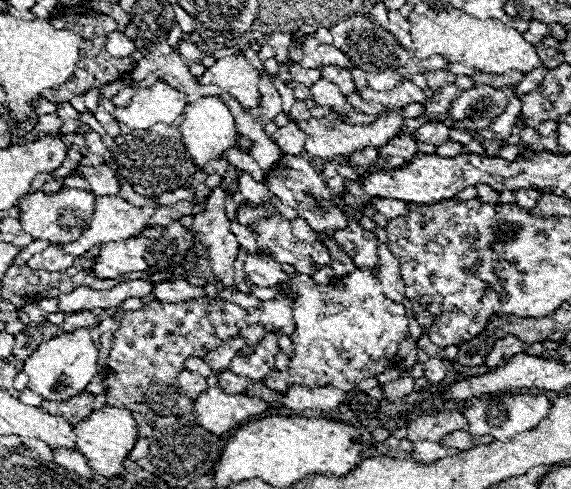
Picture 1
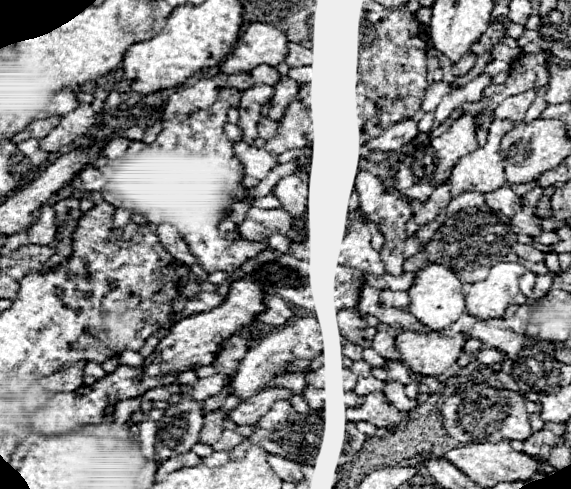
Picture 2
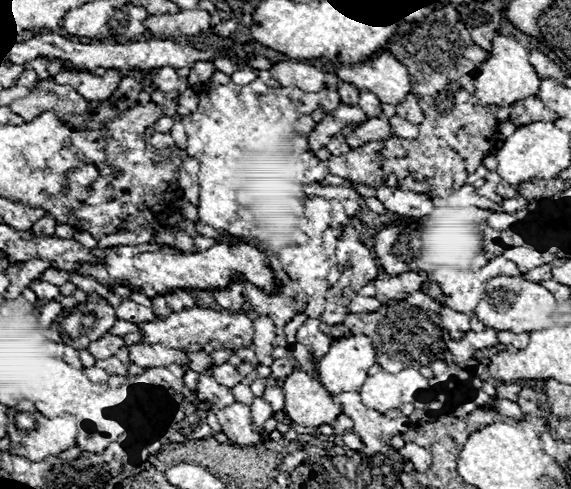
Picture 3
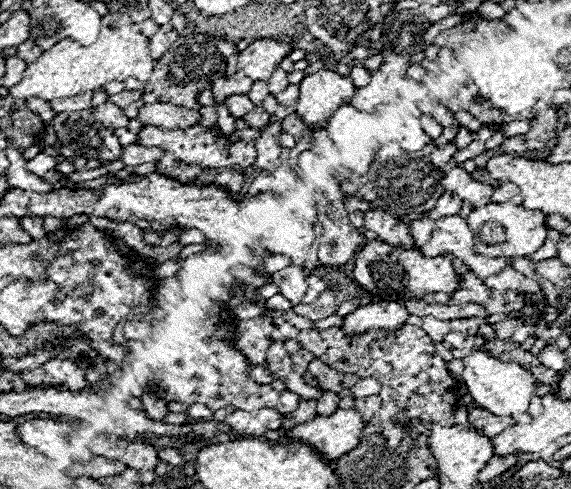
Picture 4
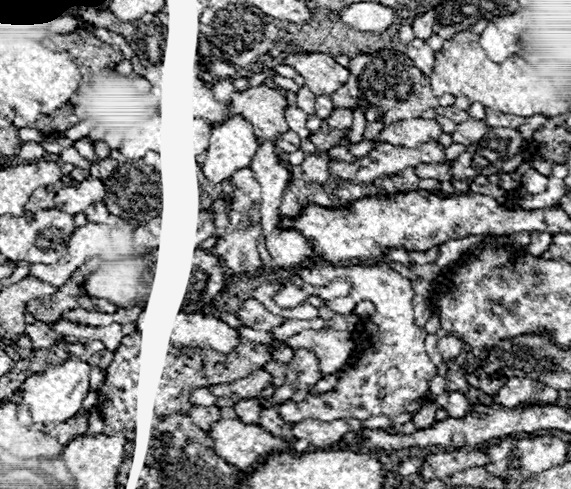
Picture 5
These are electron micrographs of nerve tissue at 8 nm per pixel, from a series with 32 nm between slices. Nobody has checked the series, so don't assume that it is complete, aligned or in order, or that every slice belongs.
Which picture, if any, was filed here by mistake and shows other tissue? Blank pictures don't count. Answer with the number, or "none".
none

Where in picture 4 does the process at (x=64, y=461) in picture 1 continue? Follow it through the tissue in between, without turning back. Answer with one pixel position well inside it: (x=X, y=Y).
(x=495, y=467)

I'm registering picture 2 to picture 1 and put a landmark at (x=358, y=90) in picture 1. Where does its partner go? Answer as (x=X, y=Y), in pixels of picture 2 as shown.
(x=295, y=394)

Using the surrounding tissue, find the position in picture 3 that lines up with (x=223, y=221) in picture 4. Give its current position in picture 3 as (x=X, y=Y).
(x=230, y=261)

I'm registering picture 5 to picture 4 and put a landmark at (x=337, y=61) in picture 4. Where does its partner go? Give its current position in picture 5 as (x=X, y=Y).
(x=245, y=77)

